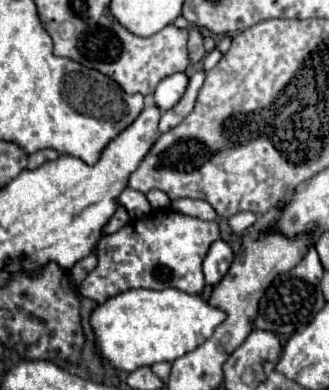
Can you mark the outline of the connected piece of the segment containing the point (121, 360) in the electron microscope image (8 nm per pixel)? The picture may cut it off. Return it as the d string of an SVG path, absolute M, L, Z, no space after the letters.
M176 288L168 290L128 290L100 304L90 318L98 338L98 352L112 366L132 372L156 362L174 362L186 352L204 344L216 326L226 318L226 312L210 306L196 294L186 294Z

